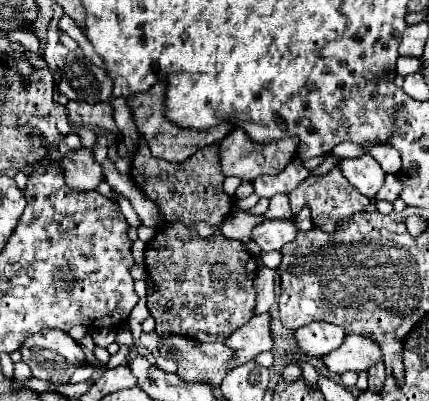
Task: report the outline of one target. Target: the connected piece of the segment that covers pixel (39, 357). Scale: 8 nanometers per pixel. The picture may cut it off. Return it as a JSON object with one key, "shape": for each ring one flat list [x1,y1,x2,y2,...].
{"shape":[[44,329,38,331,36,335,30,335,20,345,20,353,22,353,22,361,32,369,32,375,36,379,46,379,54,383,68,383,74,369,84,361,82,347,70,337,70,333,62,329]]}

